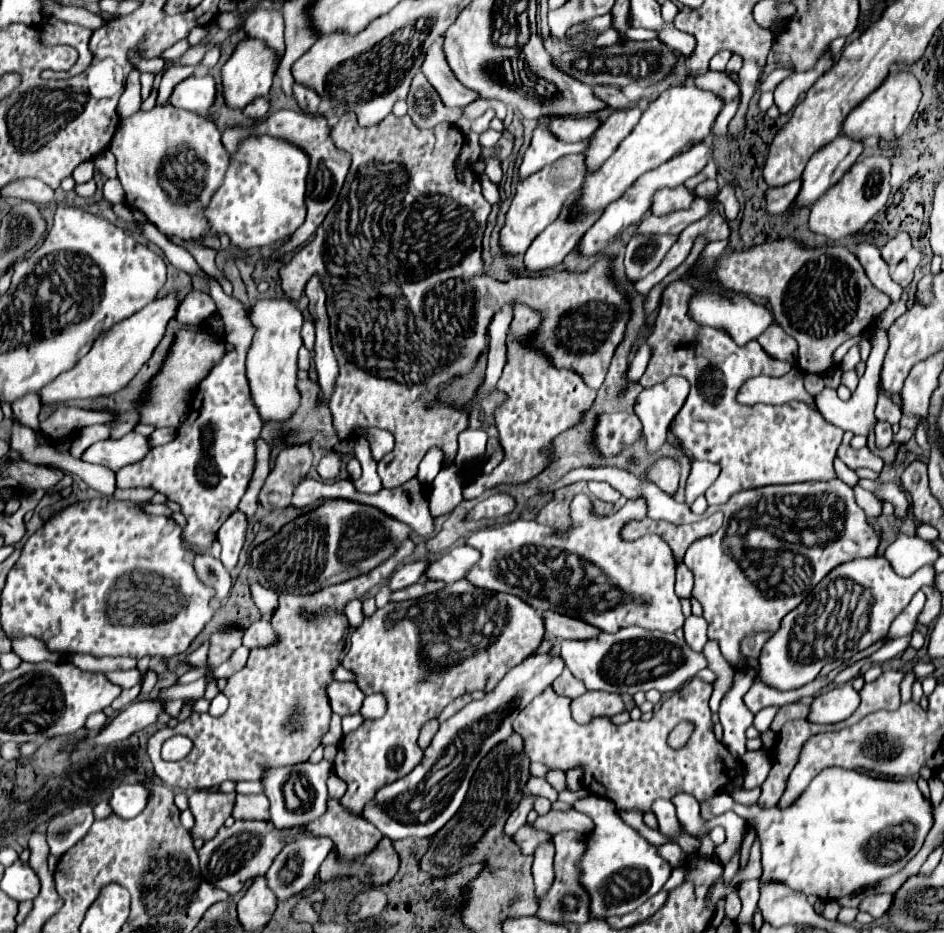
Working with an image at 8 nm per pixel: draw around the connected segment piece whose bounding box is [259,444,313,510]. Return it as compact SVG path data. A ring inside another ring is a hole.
M293 444L277 454L275 468L265 480L259 494L259 502L265 510L287 508L295 486L307 476L313 464L313 454L309 444Z

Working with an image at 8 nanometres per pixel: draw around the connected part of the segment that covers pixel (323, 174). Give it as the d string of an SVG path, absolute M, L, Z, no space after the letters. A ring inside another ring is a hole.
M279 110L275 114L271 114L267 120L255 124L255 126L227 126L221 134L221 142L225 146L227 152L233 152L239 144L239 138L247 138L251 134L269 134L275 138L283 138L289 140L291 144L303 148L309 158L311 158L311 168L309 168L309 184L307 184L307 218L305 222L295 230L295 234L289 238L289 242L285 242L279 250L275 250L267 262L275 262L285 256L287 252L297 250L299 246L303 246L313 234L315 230L321 226L321 222L325 220L327 212L335 206L337 196L341 192L343 180L347 176L349 164L351 164L351 156L347 156L347 152L335 148L331 134L329 134L329 126L323 114L307 114L307 112L291 112L291 110Z

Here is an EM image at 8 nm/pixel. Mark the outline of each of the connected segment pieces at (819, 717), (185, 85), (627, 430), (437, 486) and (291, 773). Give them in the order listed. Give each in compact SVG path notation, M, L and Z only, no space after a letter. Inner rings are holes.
M847 682L843 686L831 688L831 690L823 690L815 696L813 704L811 704L811 712L809 718L813 722L819 724L833 724L833 722L841 722L845 718L849 718L857 706L859 706L861 698L859 694L853 690L853 686Z
M191 76L179 82L171 94L171 104L195 114L207 114L215 102L215 80L211 76Z
M634 413L603 414L599 416L595 428L595 448L601 452L601 456L611 458L613 454L619 454L623 446L637 442L639 436L641 436L641 422Z
M447 466L437 474L427 500L433 518L449 516L453 512L453 508L463 500L463 478L457 466Z
M321 760L317 764L303 762L297 766L265 766L263 768L263 794L271 802L271 822L275 828L293 828L303 826L315 818L319 818L325 812L325 802L329 798L327 794L327 778L333 774L333 764L329 760Z

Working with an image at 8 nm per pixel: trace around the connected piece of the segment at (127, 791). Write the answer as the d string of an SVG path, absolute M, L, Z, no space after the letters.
M123 784L113 790L111 808L121 818L135 818L149 802L149 790L143 784Z

